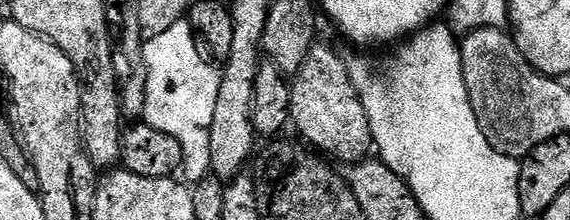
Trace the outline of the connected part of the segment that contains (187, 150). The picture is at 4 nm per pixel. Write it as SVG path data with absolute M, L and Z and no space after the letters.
M186 19L175 22L165 33L149 36L141 46L141 58L146 89L143 122L178 141L183 149L183 178L189 184L199 184L212 168L210 129L221 89L221 72L203 55L195 31Z

